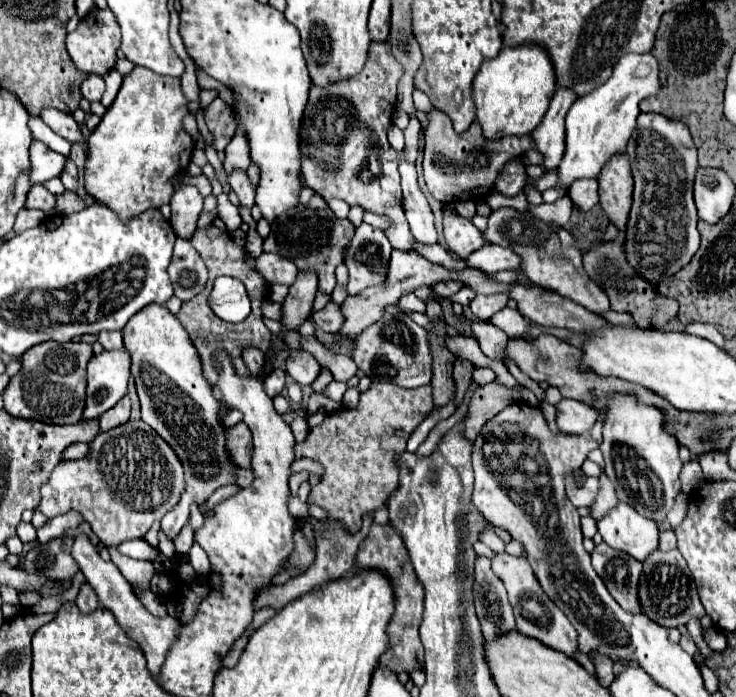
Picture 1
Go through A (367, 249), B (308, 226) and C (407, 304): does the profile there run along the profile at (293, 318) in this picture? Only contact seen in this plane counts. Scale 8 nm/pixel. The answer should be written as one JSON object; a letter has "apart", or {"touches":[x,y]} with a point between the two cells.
{"A":"apart","B":{"touches":[315,274]},"C":"apart"}

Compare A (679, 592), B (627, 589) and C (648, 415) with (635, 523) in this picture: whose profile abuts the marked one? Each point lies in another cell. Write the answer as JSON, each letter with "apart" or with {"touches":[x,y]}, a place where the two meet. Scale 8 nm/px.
{"A":{"touches":[650,554]},"B":{"touches":[622,551]},"C":{"touches":[638,512]}}

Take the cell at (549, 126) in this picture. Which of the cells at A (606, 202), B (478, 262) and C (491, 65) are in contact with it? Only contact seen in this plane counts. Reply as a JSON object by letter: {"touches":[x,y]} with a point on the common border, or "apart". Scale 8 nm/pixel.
{"A":"apart","B":"apart","C":{"touches":[545,113]}}

